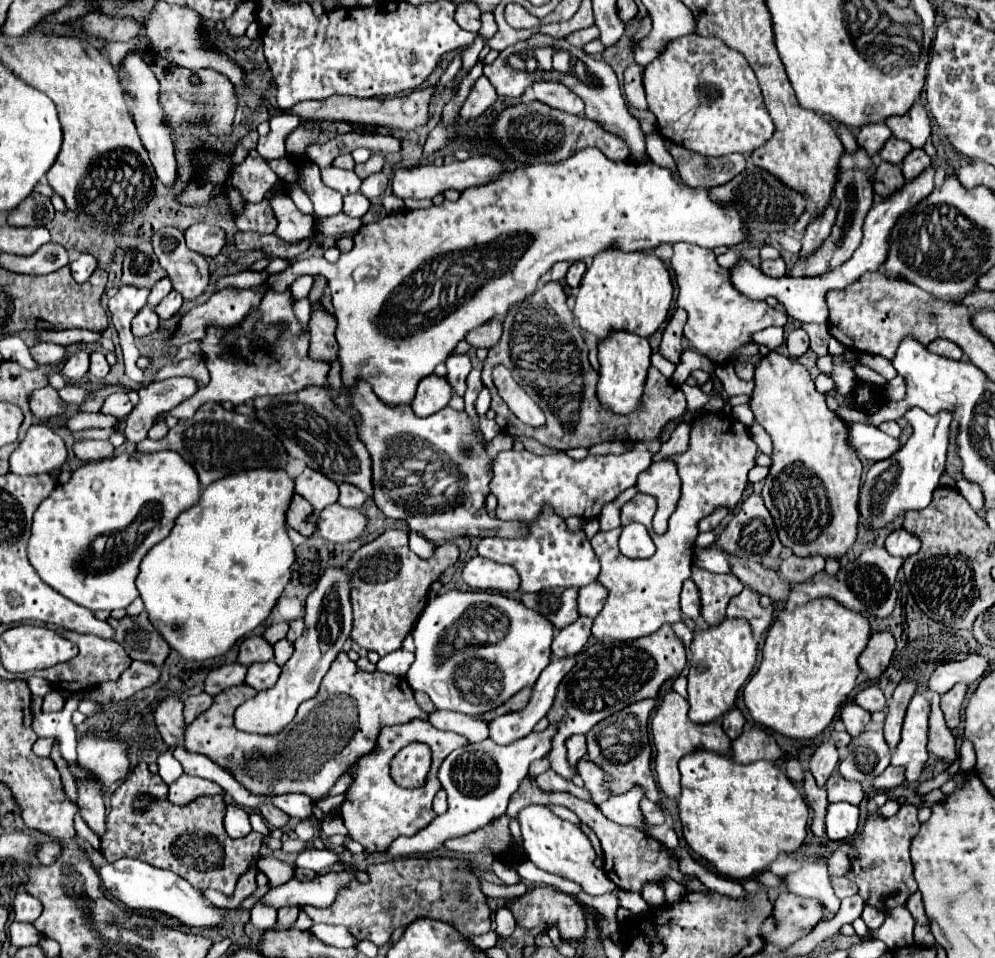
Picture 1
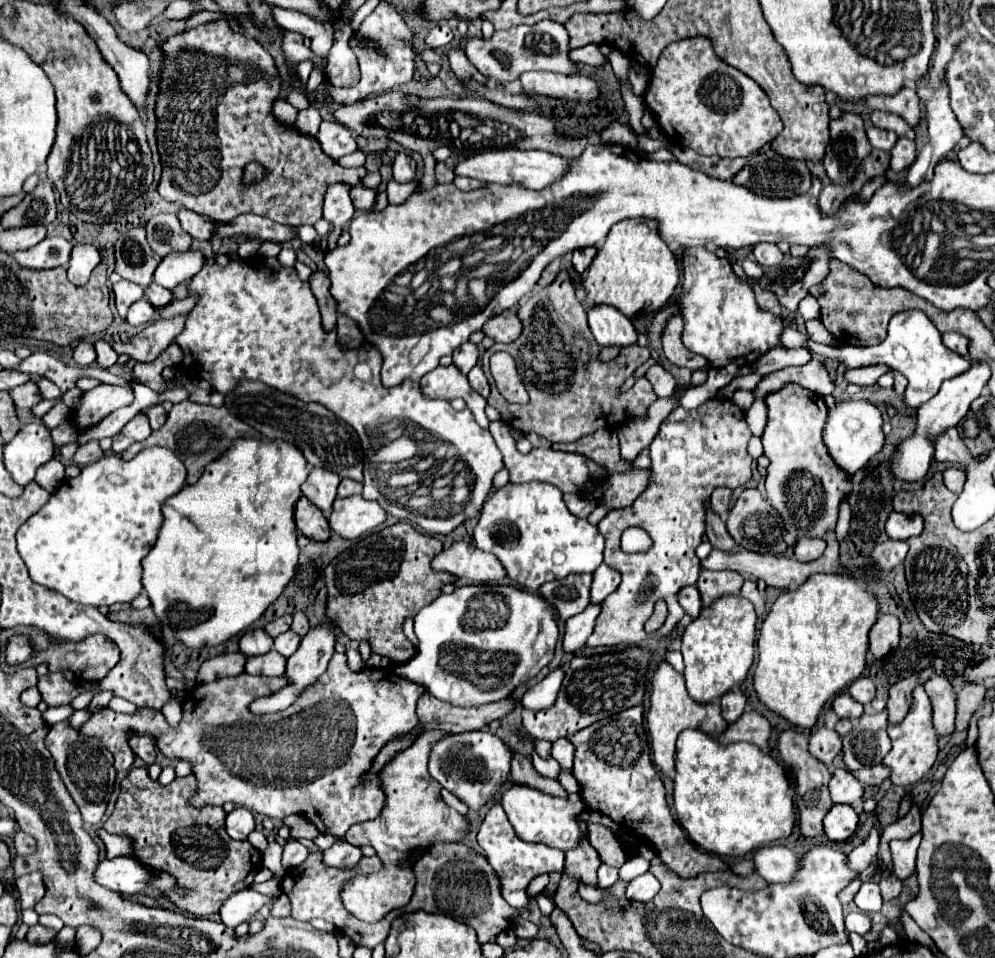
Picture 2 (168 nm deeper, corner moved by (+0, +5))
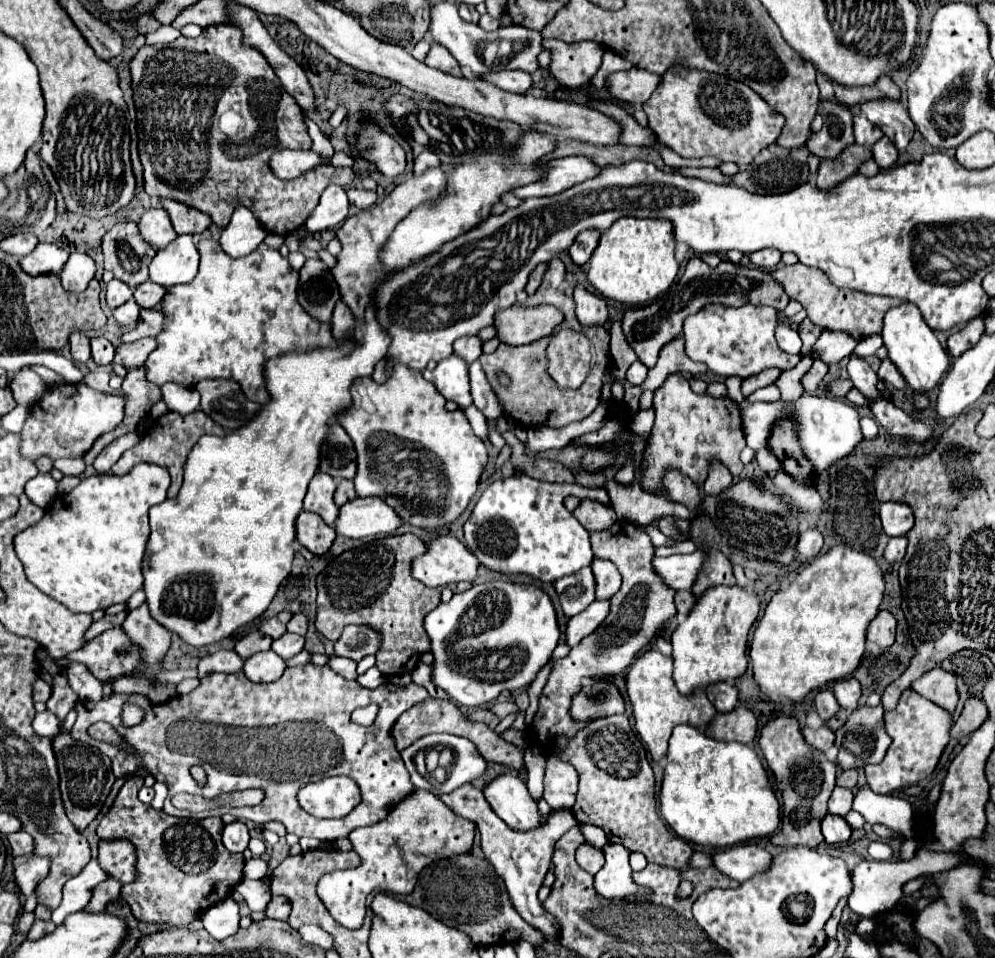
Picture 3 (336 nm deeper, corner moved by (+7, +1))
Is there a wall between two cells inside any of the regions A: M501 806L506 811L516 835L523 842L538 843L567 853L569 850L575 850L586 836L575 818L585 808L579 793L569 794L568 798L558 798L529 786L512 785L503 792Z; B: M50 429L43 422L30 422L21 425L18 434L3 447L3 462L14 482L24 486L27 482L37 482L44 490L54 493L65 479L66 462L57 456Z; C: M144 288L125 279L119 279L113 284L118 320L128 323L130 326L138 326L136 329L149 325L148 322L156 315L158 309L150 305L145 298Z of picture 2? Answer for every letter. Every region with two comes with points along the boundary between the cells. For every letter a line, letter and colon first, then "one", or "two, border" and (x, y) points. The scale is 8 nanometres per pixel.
A: one
B: two, border (56, 456), (53, 456), (36, 470), (32, 478), (33, 480)
C: two, border (144, 297), (140, 297), (129, 307), (123, 320)

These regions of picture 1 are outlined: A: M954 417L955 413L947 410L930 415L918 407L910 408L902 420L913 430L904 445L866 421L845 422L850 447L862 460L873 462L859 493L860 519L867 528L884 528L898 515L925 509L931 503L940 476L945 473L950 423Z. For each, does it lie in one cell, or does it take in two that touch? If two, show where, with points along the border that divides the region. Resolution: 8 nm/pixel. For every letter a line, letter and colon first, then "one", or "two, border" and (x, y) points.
A: two, border (901, 445), (887, 458), (873, 462)

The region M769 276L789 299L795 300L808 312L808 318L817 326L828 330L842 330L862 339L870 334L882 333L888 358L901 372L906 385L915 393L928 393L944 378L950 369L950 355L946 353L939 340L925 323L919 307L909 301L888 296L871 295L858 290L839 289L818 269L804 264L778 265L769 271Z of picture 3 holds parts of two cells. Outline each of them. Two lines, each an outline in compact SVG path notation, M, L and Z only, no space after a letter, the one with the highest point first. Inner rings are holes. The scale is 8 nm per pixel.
M801 263L780 264L776 269L769 271L769 276L789 299L797 301L808 312L811 322L823 329L846 331L859 339L868 337L870 334L882 333L885 313L903 302L898 298L871 295L858 290L839 289L827 279L823 271L811 269Z
M904 301L901 305L890 308L885 313L882 337L888 358L899 369L906 385L915 393L928 393L940 385L940 381L950 369L951 357L937 340L934 330L925 323L924 316L920 314L916 304Z

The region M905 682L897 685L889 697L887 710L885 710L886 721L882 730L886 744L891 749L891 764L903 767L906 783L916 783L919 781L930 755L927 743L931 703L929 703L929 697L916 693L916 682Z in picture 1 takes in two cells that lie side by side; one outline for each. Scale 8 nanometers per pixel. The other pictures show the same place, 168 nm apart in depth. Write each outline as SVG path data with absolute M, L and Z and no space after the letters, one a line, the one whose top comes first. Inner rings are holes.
M905 682L895 687L895 691L889 697L887 710L885 710L886 721L882 730L886 744L891 750L894 750L899 743L907 707L916 694L916 682Z
M916 693L907 707L899 743L891 750L891 764L903 767L906 783L918 782L929 760L930 712L929 697Z

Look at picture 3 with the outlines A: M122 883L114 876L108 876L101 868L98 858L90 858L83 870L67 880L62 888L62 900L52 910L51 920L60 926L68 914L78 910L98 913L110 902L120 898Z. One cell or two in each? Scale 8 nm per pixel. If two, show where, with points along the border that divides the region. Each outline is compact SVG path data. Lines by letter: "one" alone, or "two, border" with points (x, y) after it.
A: two, border (108, 877), (93, 889), (85, 908)

